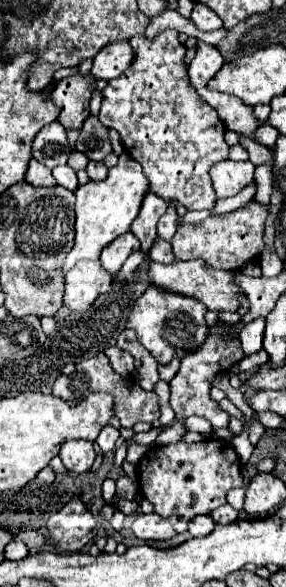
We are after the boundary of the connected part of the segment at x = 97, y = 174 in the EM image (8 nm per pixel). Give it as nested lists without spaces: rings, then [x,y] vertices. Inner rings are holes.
[[[89,162],[87,168],[85,168],[85,172],[87,172],[87,176],[91,180],[105,180],[109,168],[105,168],[101,162]]]

